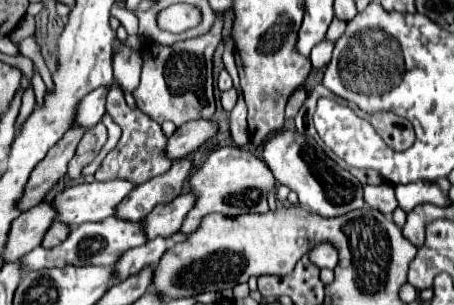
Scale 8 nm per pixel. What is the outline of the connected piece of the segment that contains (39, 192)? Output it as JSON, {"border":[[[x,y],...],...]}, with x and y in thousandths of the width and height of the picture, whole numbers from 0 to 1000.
{"border":[[[159,410],[141,436],[141,449],[128,462],[128,475],[119,475],[119,489],[110,489],[110,502],[97,515],[97,528],[84,534],[84,554],[75,554],[75,567],[66,574],[66,587],[57,600],[57,633],[40,666],[48,692],[97,659],[101,633],[123,607],[123,593],[145,574],[145,548],[150,548],[154,521],[163,515],[167,482],[185,436],[189,436],[189,423],[181,423],[181,410]]]}

